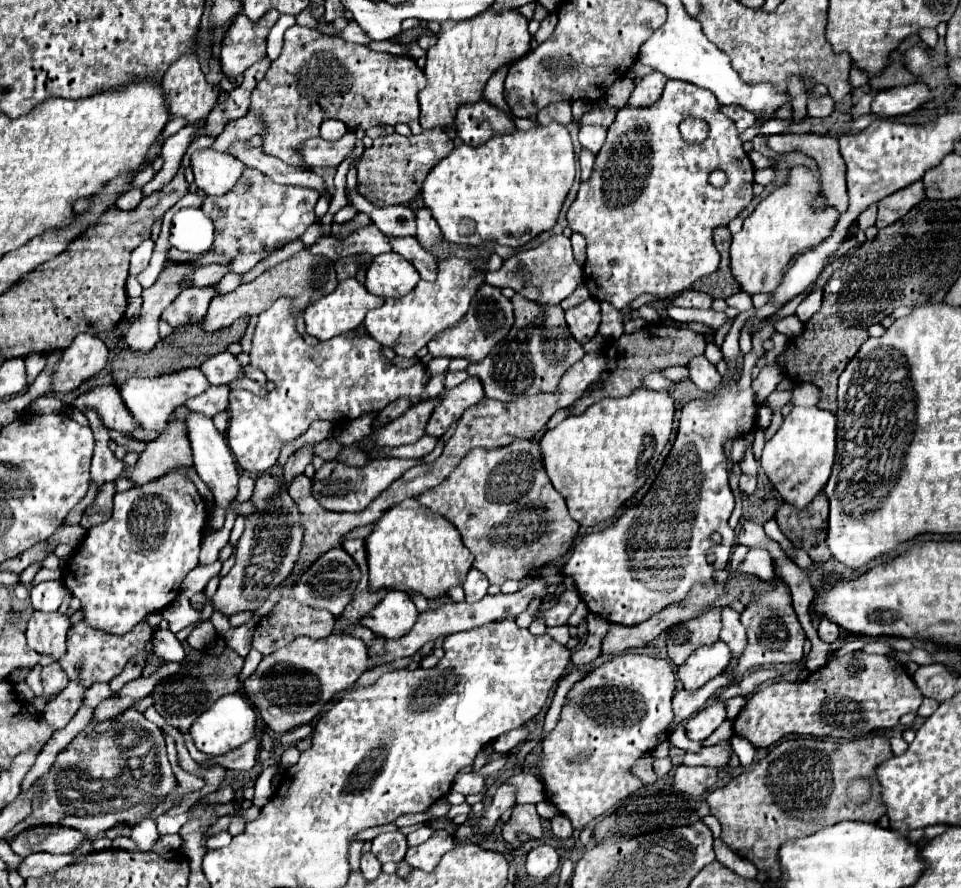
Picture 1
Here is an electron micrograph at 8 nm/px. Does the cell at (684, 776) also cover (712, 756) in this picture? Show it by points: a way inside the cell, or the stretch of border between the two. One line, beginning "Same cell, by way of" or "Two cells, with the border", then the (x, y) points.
Two cells, with the border (683, 763), (685, 765), (690, 766), (707, 766), (710, 768), (715, 768), (718, 769), (721, 773)

